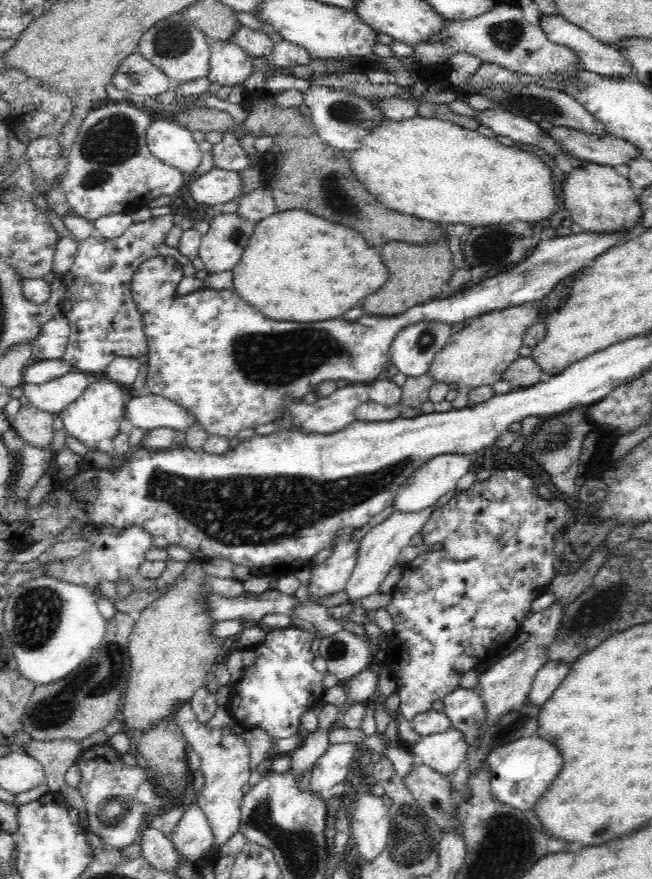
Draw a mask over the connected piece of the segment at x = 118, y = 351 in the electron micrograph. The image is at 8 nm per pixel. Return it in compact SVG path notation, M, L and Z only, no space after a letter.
M170 212L166 215L148 218L141 223L132 223L126 232L113 239L106 239L96 234L90 235L86 240L80 241L75 260L68 272L59 275L61 283L64 285L64 302L70 304L69 309L62 309L61 312L66 321L70 325L69 342L64 354L63 360L70 363L72 367L77 368L82 373L105 373L108 366L119 357L138 357L149 351L148 338L145 336L145 328L141 319L141 312L137 307L137 302L131 294L131 282L134 273L145 260L152 257L172 257L176 264L182 267L182 278L176 286L174 295L182 296L204 287L201 279L194 278L196 269L192 267L192 263L188 257L182 255L177 248L168 247L164 244L167 232L174 226L174 217L176 212Z

